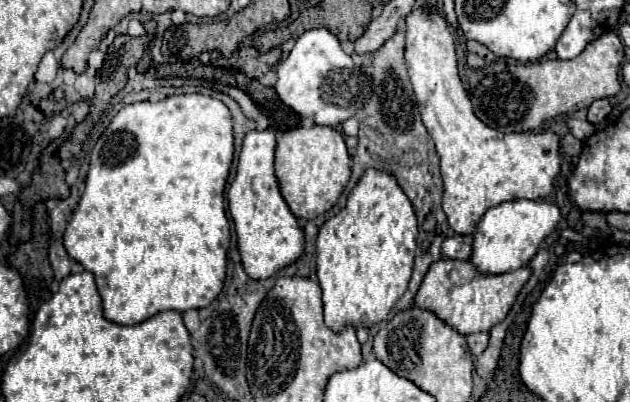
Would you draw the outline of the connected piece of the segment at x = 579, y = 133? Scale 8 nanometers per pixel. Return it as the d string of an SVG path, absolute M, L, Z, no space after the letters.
M569 118L565 124L567 124L569 132L571 132L575 138L579 138L579 140L587 140L587 136L591 136L591 134L595 132L593 124L589 124L589 122L583 122L583 120Z

